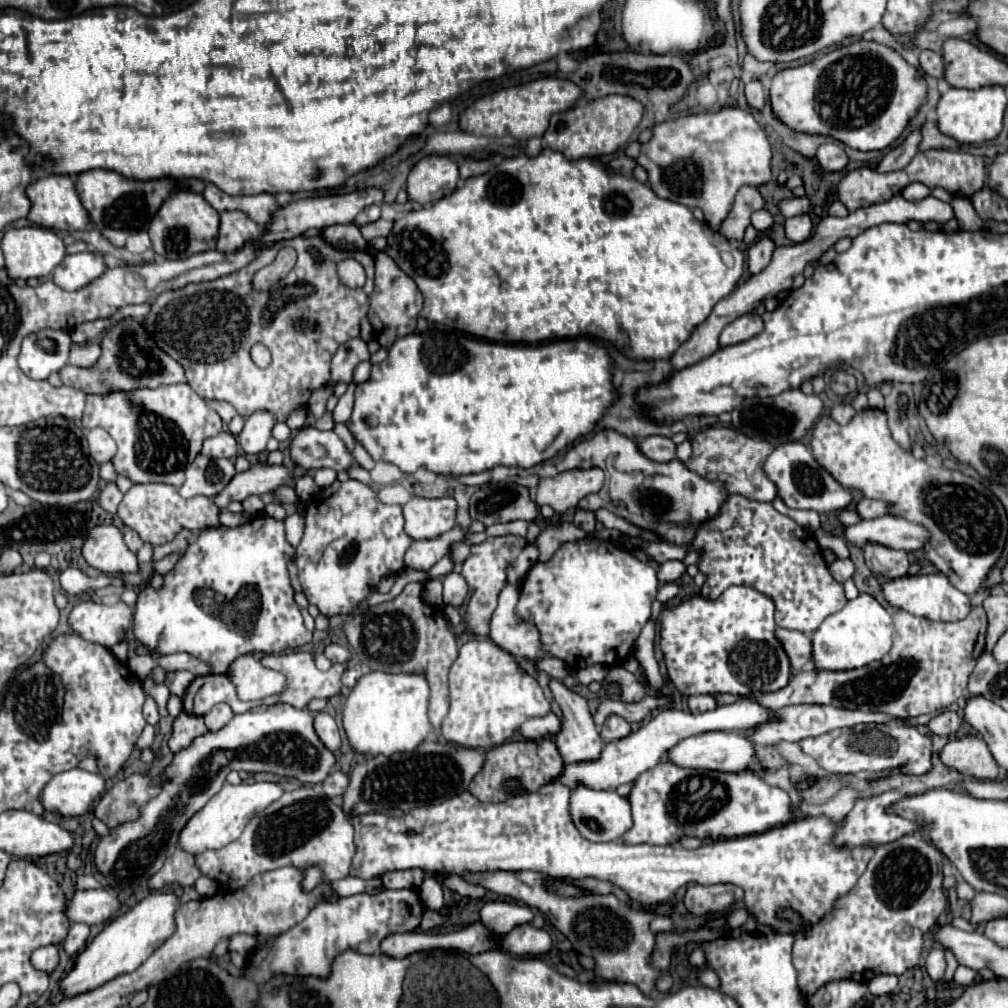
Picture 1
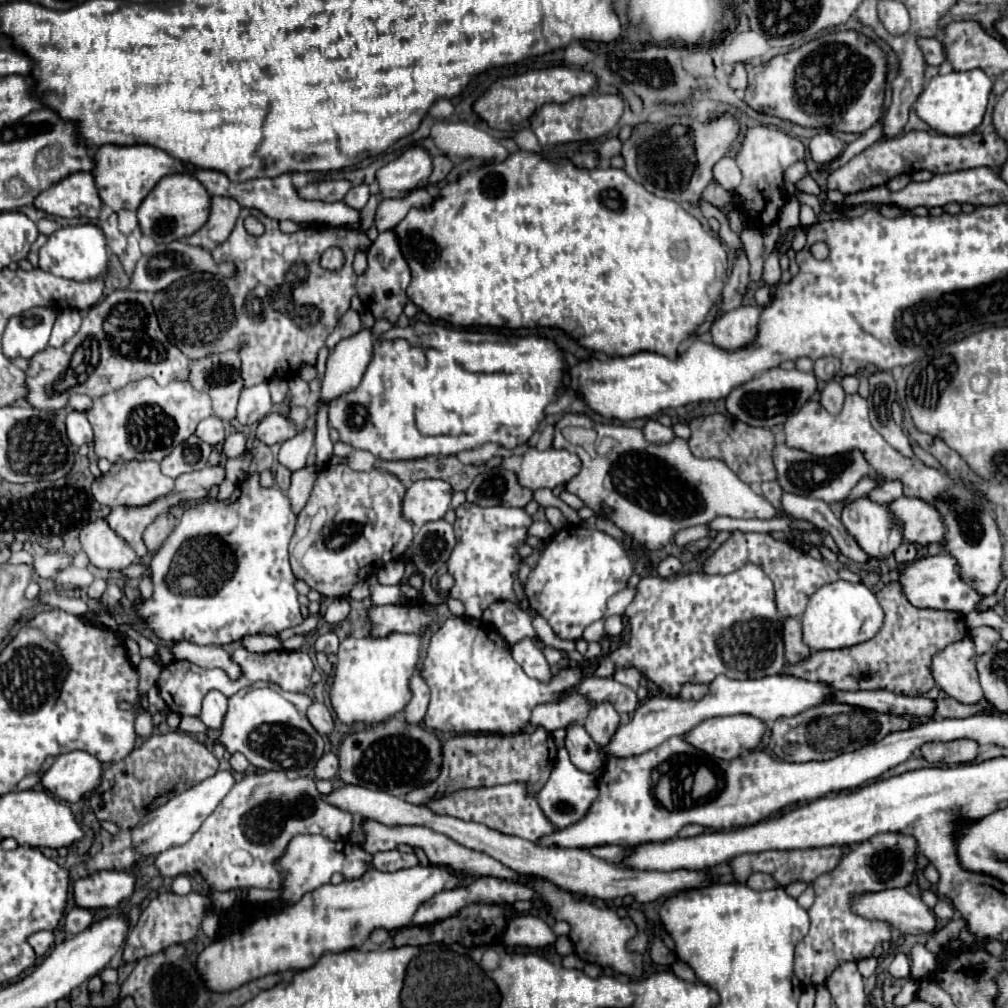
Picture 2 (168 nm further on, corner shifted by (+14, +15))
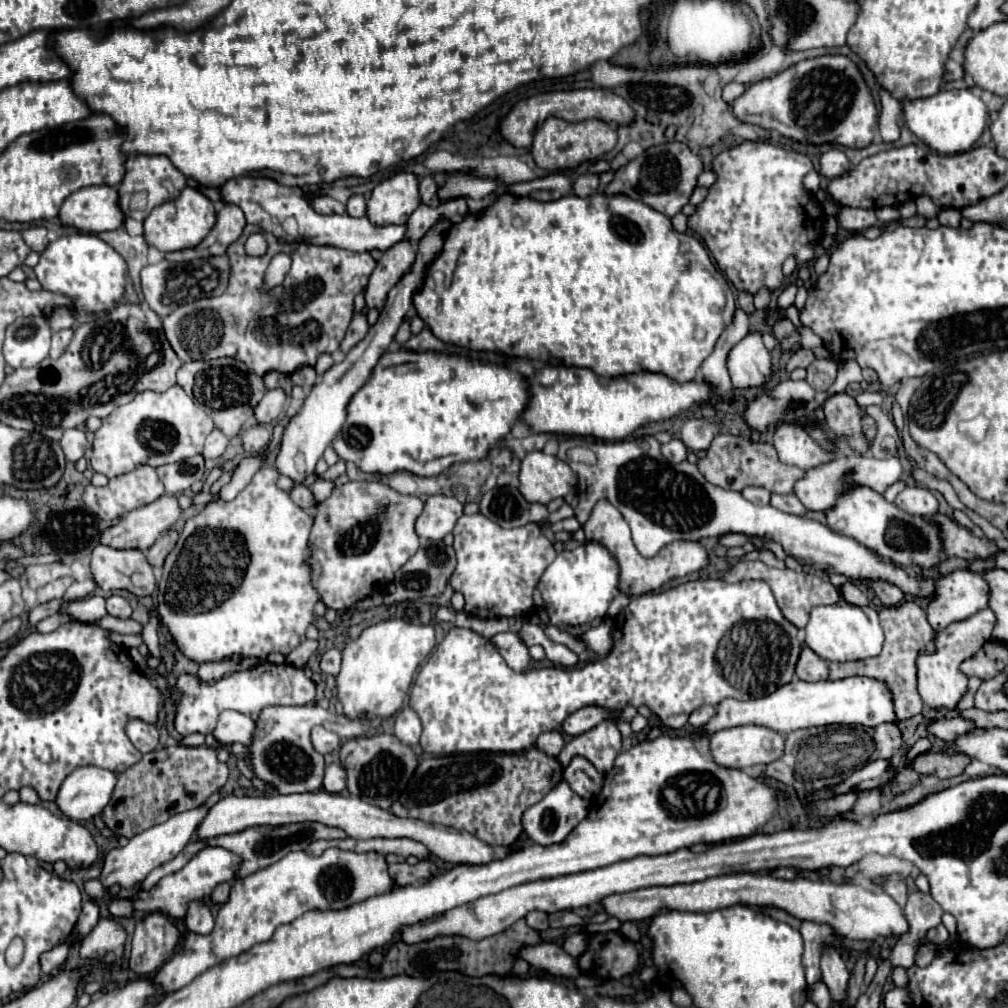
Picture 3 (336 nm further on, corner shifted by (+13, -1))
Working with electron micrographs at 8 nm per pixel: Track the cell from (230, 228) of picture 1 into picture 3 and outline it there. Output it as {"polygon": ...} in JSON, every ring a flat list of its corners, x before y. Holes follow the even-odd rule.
{"polygon":[[224,204,224,208,220,208,220,212,218,212,216,226,212,228,212,232,196,248,180,250,180,252,168,252,166,258,174,260,174,262,190,262,194,258,224,254,226,248,234,240,238,240,244,226,246,226,244,212,234,204]]}

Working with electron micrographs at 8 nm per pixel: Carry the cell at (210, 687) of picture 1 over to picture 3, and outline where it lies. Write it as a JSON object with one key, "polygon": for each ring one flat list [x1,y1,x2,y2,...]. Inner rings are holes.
{"polygon":[[262,662,250,670,228,674,210,684,184,674,178,678,176,688,182,692,182,696,178,696,178,714,174,726,182,736,188,736,192,732,210,734,216,728,220,712,224,710,236,710,256,720,266,706,302,706,312,702,316,696,316,684,304,674,302,668,272,662]]}

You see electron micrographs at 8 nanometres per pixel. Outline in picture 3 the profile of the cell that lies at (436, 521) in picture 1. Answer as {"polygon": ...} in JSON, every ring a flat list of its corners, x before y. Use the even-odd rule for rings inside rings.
{"polygon":[[428,496,422,514,416,520,416,534,428,540,442,540,452,532,464,506,454,496]]}

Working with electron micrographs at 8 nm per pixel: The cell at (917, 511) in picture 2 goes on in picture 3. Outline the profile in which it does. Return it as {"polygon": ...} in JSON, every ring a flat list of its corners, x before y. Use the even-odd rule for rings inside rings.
{"polygon":[[934,516,936,524,940,524,940,536,944,540,944,552,948,556,960,556,966,560,988,560,996,558,1000,552,998,544,990,538,976,538,966,528,960,528,946,516]]}

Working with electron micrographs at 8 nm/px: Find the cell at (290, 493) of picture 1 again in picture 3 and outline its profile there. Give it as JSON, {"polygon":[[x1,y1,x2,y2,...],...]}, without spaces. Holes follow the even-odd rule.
{"polygon":[[296,486,296,488,290,492,290,496,292,496,292,500,294,500,300,508,304,508,304,510,314,510,314,508,316,508,316,500,314,500,310,488,306,488,306,486]]}

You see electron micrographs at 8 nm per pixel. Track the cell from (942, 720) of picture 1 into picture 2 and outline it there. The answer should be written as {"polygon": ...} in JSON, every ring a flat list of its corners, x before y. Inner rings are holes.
{"polygon":[[943,698,943,700,937,700,937,708,935,708,935,718,967,718,967,716,973,716,985,708,989,708,991,704,987,700,981,700,979,704,975,706,965,706,953,698]]}

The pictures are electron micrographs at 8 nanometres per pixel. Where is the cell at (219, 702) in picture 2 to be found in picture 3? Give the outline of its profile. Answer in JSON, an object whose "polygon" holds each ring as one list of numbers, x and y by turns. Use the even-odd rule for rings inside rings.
{"polygon":[[226,710,226,712,220,714,220,720,218,720,216,730,214,730,214,736,224,746,234,744,234,742,250,746,250,740,254,738,254,730,256,730,256,722,250,716]]}

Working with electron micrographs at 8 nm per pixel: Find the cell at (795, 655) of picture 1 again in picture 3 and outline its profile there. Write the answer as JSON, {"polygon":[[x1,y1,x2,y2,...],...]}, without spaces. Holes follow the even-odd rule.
{"polygon":[[804,648,800,654,800,660,796,664,796,676,806,682,818,682,828,678,828,662,820,658,810,648]]}

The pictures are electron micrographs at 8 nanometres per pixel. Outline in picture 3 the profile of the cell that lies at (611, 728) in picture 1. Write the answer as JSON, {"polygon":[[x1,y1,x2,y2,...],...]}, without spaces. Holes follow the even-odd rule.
{"polygon":[[602,720,590,732,574,736,560,752,558,760,562,766,568,766,574,756,582,756,594,764,600,774,606,774,620,752,622,736,614,720]]}

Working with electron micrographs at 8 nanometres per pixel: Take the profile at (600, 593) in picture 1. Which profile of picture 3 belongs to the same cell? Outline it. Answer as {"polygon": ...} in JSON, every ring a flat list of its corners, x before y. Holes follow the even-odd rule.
{"polygon":[[586,542,572,552,560,552,556,560,540,576,538,590,544,600,544,608,550,616,550,624,568,632,586,632,598,626,608,612,610,600,620,594,618,590,618,564,602,548,602,544]]}

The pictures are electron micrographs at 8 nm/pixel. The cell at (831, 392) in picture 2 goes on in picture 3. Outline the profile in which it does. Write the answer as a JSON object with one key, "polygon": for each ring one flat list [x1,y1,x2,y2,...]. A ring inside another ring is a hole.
{"polygon":[[842,392,830,396,824,402,824,416,828,428,854,452,864,454,870,450,870,440,862,430,862,418,866,416,866,410,858,406,850,394]]}

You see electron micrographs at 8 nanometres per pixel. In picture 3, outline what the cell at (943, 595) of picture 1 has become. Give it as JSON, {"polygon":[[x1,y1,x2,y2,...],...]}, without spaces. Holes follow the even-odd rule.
{"polygon":[[956,570,940,576,936,580,936,596,928,604,928,622,934,630,942,630,988,608,988,598,988,582,972,570]]}

